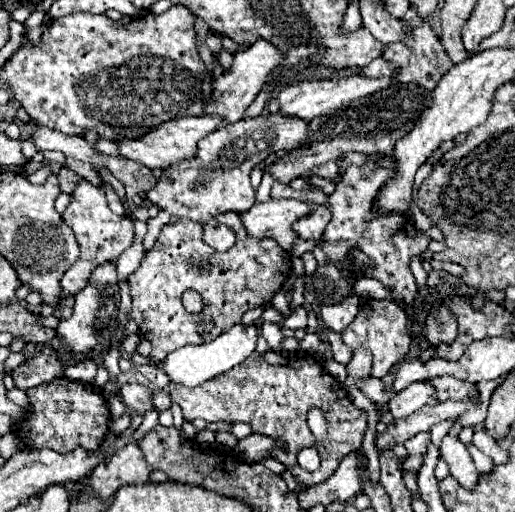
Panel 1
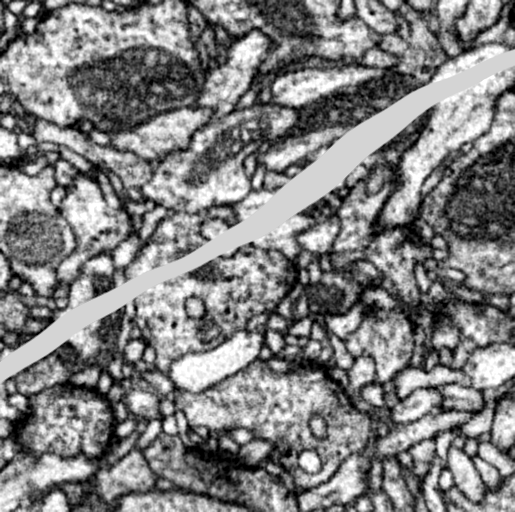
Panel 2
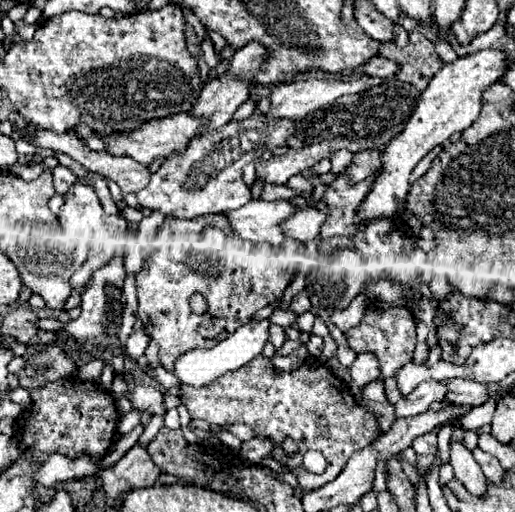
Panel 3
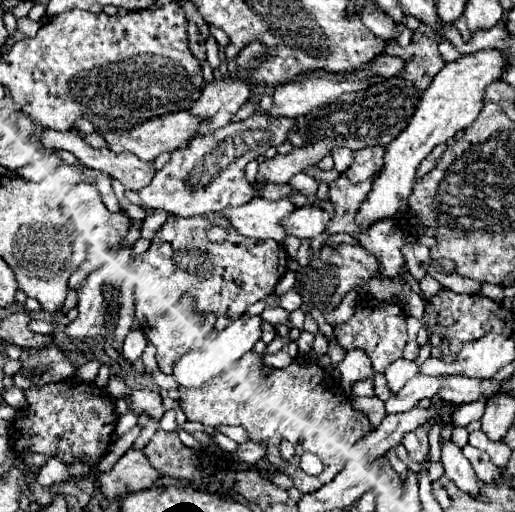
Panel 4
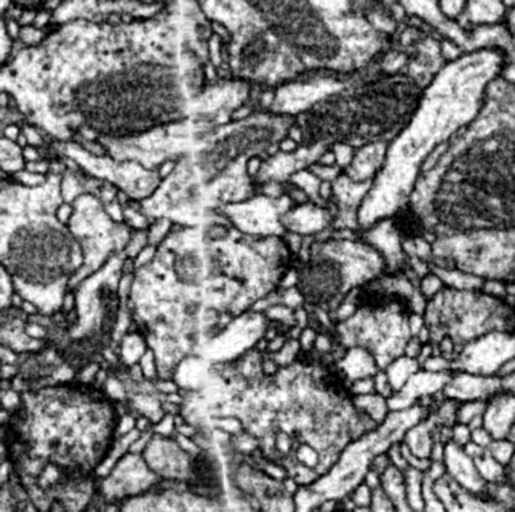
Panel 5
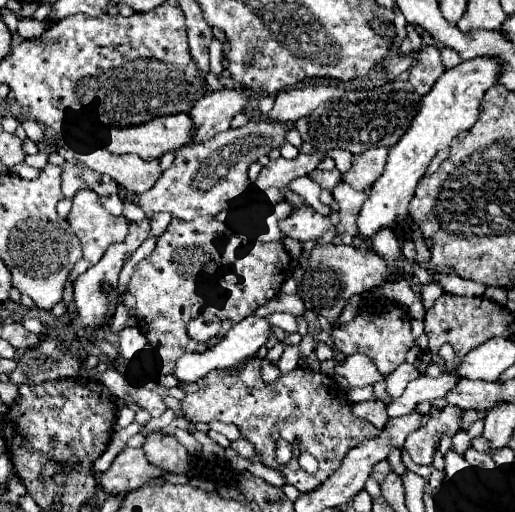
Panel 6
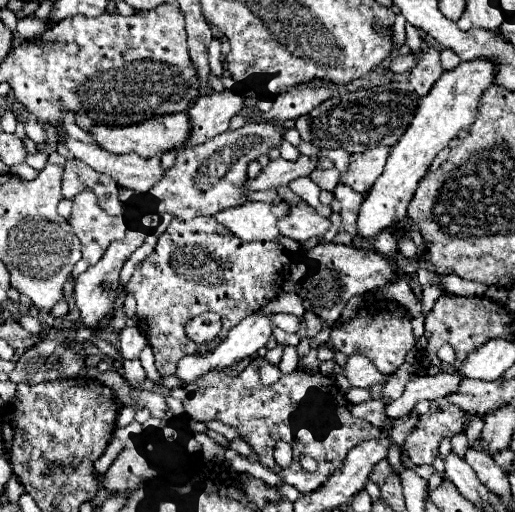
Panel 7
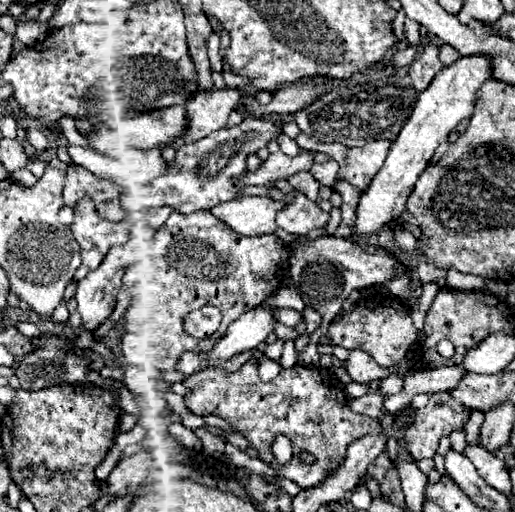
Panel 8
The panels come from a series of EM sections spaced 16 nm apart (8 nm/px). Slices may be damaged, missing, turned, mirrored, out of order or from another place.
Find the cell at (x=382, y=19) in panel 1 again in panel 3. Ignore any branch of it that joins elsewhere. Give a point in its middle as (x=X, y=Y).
(x=375, y=24)

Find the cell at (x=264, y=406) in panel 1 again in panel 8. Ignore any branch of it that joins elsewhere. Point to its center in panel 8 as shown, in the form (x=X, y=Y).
(x=309, y=406)

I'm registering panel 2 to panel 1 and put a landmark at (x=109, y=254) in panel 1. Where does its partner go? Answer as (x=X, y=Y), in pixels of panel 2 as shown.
(x=105, y=246)

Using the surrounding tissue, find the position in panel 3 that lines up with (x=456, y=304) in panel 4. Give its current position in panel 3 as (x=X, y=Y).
(x=465, y=308)

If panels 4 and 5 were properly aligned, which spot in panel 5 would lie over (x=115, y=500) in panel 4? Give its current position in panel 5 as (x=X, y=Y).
(x=113, y=503)

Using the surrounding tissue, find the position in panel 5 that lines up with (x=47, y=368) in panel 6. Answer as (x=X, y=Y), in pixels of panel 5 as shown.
(x=48, y=374)

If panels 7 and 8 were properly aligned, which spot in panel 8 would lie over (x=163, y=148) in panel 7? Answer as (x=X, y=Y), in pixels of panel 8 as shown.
(x=163, y=142)

